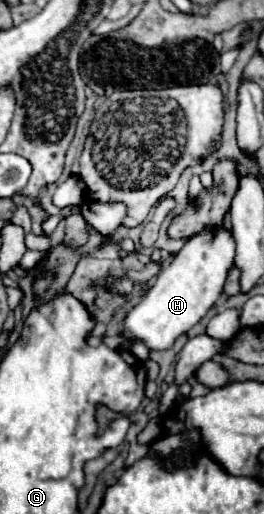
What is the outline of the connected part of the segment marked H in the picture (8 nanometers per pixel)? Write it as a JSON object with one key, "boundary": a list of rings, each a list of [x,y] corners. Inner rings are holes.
{"boundary":[[[208,227],[192,235],[176,253],[170,267],[158,273],[154,287],[146,293],[124,321],[124,335],[144,341],[150,349],[168,349],[172,343],[192,329],[218,301],[226,285],[228,273],[234,267],[236,243],[226,227]]]}

